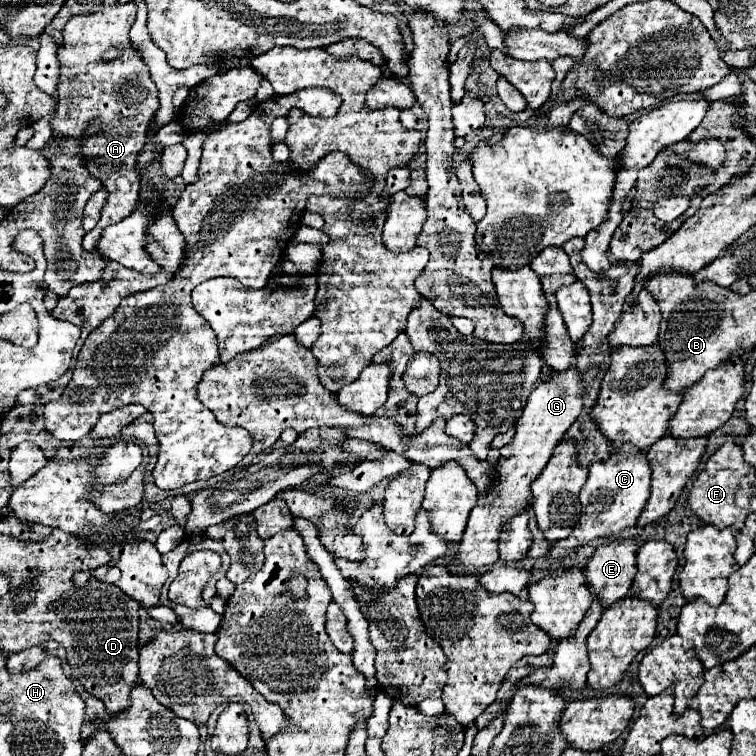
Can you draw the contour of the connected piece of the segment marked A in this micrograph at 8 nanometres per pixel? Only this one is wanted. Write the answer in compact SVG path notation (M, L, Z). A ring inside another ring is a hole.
M128 1L124 5L110 5L98 13L72 17L64 25L62 47L58 49L60 59L60 85L58 85L58 105L56 117L52 119L52 135L60 137L80 137L82 129L90 119L100 119L102 129L96 137L88 139L84 145L84 159L88 165L98 165L102 169L90 169L90 175L98 177L104 189L110 193L102 209L102 219L88 231L82 239L86 251L96 251L102 231L128 217L140 203L140 175L136 169L136 159L146 143L146 131L154 113L158 111L158 89L150 77L146 63L140 53L132 47L130 29L136 19L136 3ZM110 47L122 49L122 55L104 61L102 53Z

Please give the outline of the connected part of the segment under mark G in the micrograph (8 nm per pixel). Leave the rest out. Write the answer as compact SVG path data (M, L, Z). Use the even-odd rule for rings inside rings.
M576 357L572 359L572 365L566 369L566 373L550 371L548 381L540 381L538 387L532 391L520 419L516 421L514 439L500 449L502 457L496 463L498 481L496 485L492 485L492 493L478 495L478 503L470 513L464 537L458 543L458 553L456 553L460 567L480 569L494 565L500 559L498 555L500 527L508 517L528 507L532 495L530 483L542 473L548 459L552 457L552 451L562 441L566 429L574 423L574 419L582 411L582 391L584 391L584 379L580 369L576 367Z

